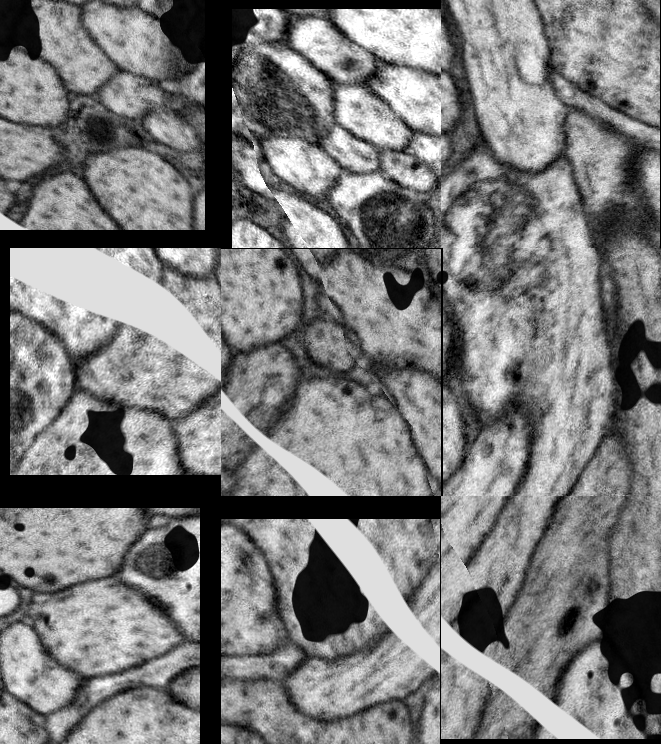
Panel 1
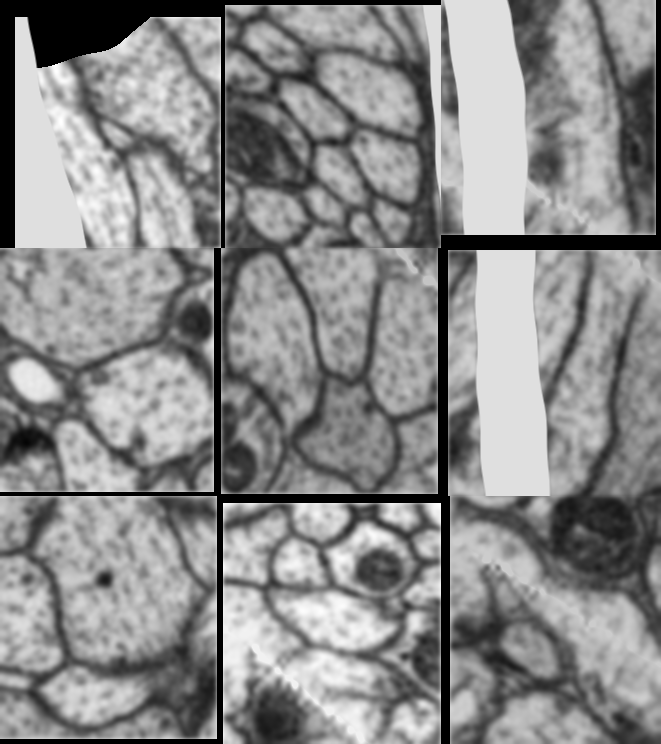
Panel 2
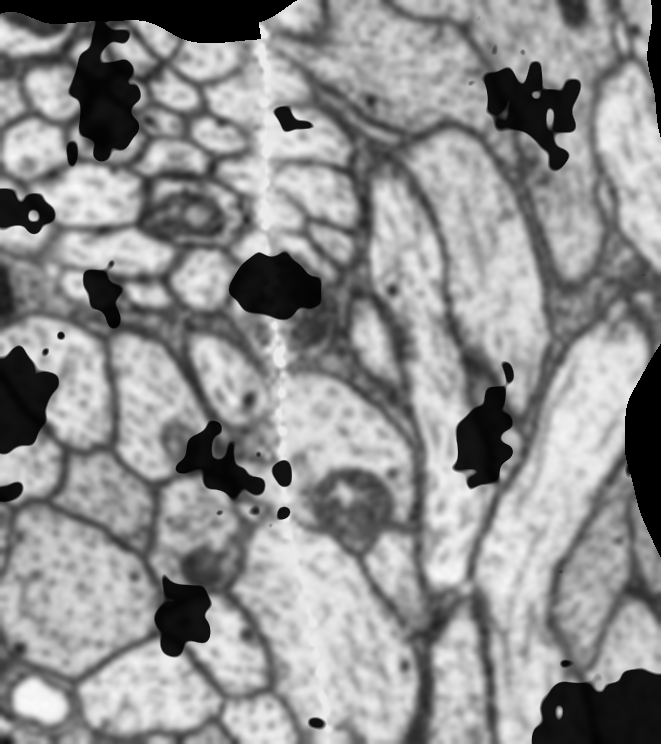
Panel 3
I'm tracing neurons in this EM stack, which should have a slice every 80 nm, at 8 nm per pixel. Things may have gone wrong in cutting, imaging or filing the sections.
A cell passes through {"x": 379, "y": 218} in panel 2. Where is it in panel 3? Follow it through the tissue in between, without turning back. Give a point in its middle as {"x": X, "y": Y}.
{"x": 336, "y": 244}

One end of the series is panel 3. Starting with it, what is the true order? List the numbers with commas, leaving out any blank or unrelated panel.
3, 2, 1

